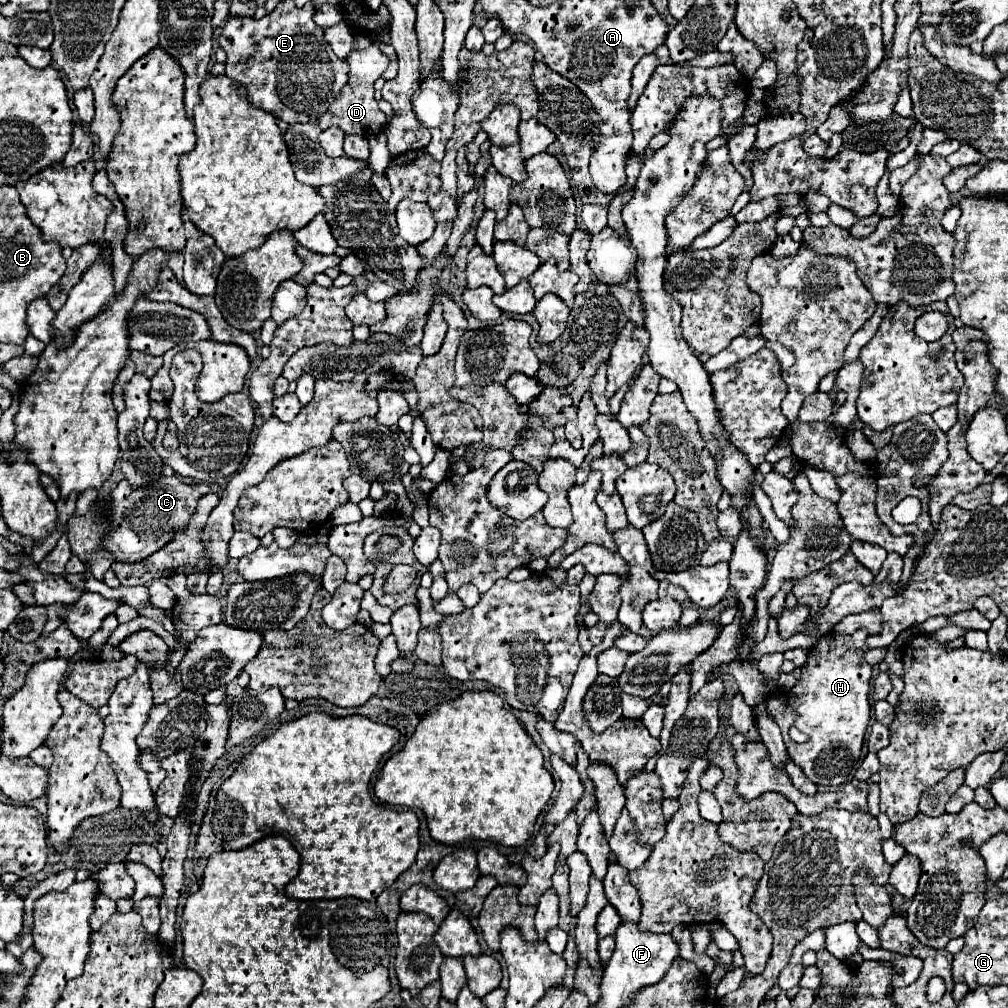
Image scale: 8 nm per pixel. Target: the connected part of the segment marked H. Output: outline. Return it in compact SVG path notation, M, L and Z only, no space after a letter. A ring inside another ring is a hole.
M860 628L854 634L826 634L822 636L808 652L808 662L802 670L810 670L810 672L802 672L802 680L792 688L792 690L776 690L770 698L766 698L766 706L772 714L772 718L776 720L776 724L782 730L784 736L784 744L788 748L788 756L804 770L804 774L820 788L836 788L840 784L844 784L852 770L856 768L858 760L860 760L860 752L862 752L862 744L864 744L864 734L870 722L870 704L868 704L868 694L870 694L870 678L872 678L872 666L864 660L864 652L868 650L866 638L868 638L868 630ZM796 726L800 732L804 732L808 736L808 740L804 744L796 744L790 738L790 728Z

